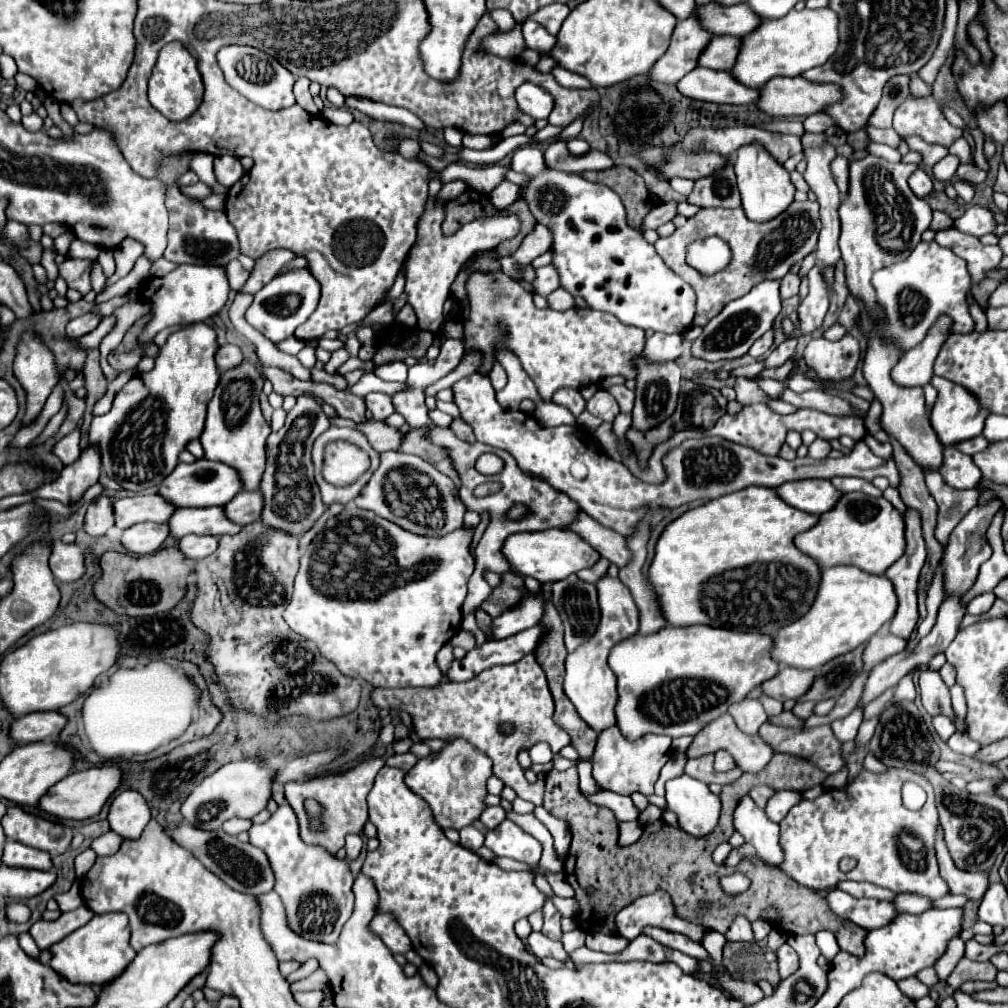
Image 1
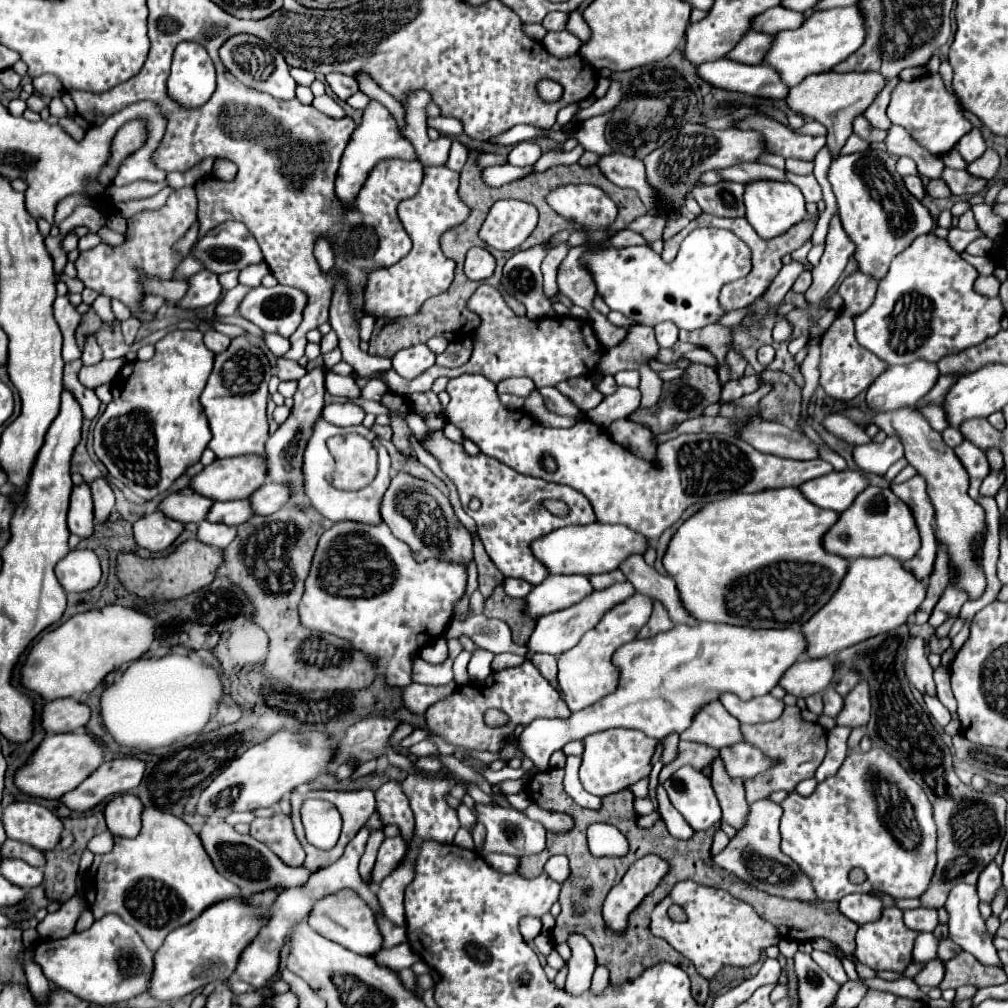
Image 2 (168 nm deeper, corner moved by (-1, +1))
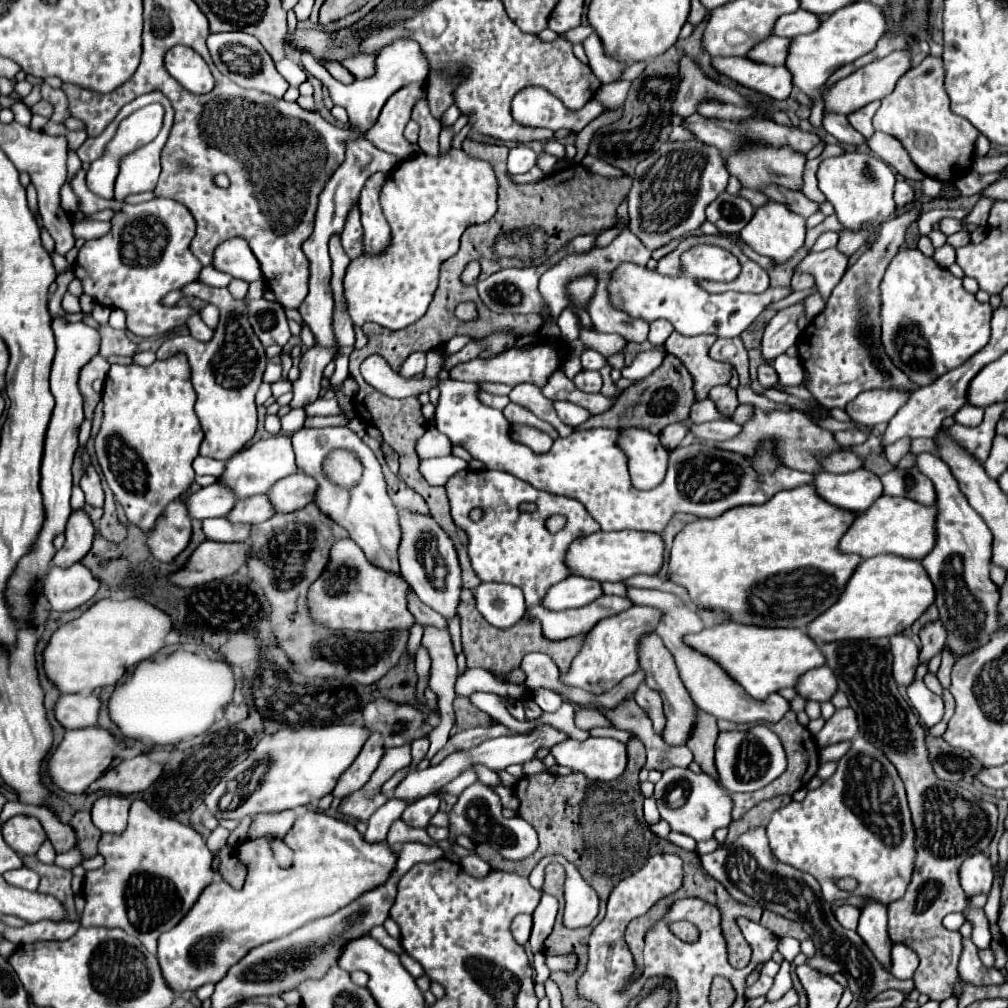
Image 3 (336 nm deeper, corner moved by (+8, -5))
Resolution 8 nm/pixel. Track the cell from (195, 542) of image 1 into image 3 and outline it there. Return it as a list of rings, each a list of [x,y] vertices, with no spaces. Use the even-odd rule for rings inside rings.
[[[208,518],[204,532],[218,542],[244,542],[250,536],[250,524],[234,524],[228,518]]]

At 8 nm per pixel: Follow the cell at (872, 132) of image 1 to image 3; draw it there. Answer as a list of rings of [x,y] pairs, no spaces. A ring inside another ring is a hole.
[[[826,112],[824,114],[824,120],[822,120],[822,126],[828,134],[836,136],[840,142],[846,142],[846,144],[862,144],[866,140],[862,140],[862,134],[858,134],[850,122],[846,120],[846,116],[842,114],[834,114],[834,112]]]

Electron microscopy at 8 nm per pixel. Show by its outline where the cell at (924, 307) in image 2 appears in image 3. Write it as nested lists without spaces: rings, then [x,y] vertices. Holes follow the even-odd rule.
[[[900,250],[890,262],[882,280],[882,344],[894,364],[918,386],[928,386],[942,374],[964,364],[990,340],[990,304],[980,304],[974,294],[962,288],[962,280],[954,278],[950,270],[938,266],[920,250]]]

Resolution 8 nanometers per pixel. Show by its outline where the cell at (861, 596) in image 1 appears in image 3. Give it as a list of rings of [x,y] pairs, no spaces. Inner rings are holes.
[[[880,554],[858,566],[842,598],[834,604],[834,608],[810,622],[808,634],[820,642],[832,642],[838,638],[894,636],[910,628],[934,604],[934,598],[934,584],[920,560]]]

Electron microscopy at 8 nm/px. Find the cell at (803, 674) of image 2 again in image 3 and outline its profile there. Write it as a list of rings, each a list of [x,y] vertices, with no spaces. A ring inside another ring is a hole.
[[[822,666],[818,670],[810,670],[802,676],[802,682],[798,682],[796,690],[800,696],[806,700],[816,700],[816,702],[828,702],[838,690],[838,680],[834,672],[828,666]]]

